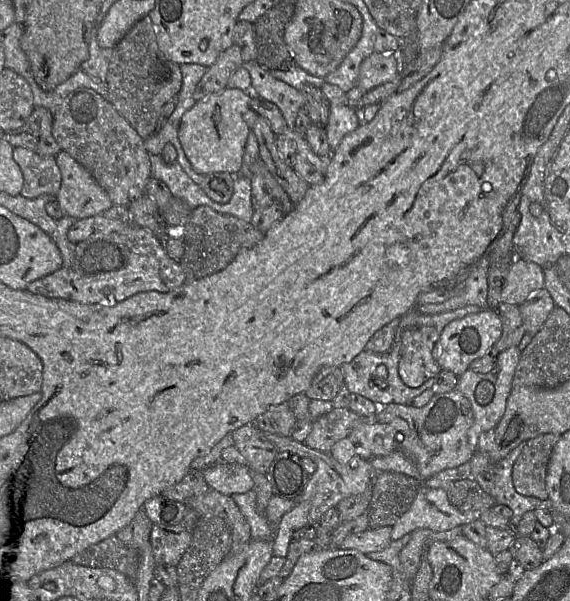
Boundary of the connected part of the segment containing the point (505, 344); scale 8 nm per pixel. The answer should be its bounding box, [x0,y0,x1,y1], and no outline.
[493,303,526,352]

